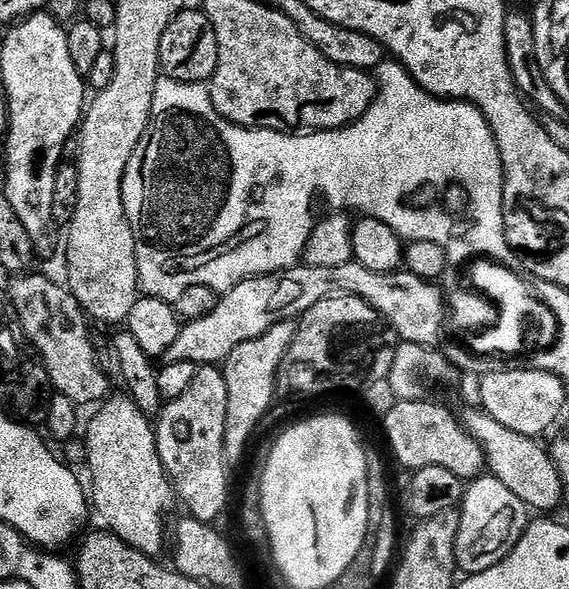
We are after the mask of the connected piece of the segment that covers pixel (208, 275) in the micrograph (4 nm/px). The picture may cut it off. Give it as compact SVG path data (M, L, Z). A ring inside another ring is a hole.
M385 61L380 63L374 72L377 92L376 100L370 109L357 123L349 123L346 127L339 127L333 131L313 131L311 133L285 133L267 129L253 129L240 127L224 119L214 109L212 92L203 83L183 83L177 79L161 77L156 82L152 116L148 122L146 133L134 149L130 161L126 165L124 174L124 208L126 217L130 221L130 229L134 229L136 242L136 264L140 278L139 290L145 296L154 299L174 301L190 289L190 285L206 285L218 293L234 289L242 281L252 279L255 275L273 275L276 271L285 271L297 266L301 262L308 238L318 222L318 215L312 212L312 202L316 195L321 195L332 206L336 213L360 211L361 216L377 219L386 225L404 241L434 241L434 245L443 247L447 258L447 269L440 280L441 288L446 298L445 328L456 333L472 333L493 326L497 321L498 310L490 299L478 294L471 288L466 289L460 279L460 270L465 270L466 259L476 262L501 263L510 270L519 272L522 264L520 256L513 251L512 246L504 236L504 166L502 157L498 153L498 145L486 117L472 103L465 103L454 99L441 99L438 95L431 95L414 81L414 77L401 63Z

